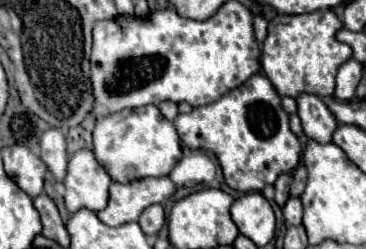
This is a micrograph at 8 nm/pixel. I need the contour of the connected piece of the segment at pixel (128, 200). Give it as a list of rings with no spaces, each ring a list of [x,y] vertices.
[[[147,177],[129,185],[111,183],[109,205],[99,211],[97,217],[111,227],[137,221],[145,207],[163,203],[165,199],[173,197],[175,189],[177,185],[169,177]]]

